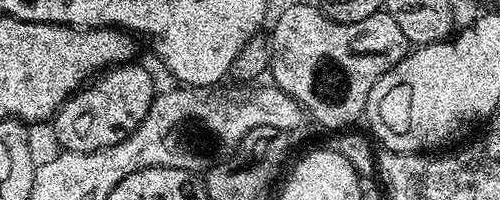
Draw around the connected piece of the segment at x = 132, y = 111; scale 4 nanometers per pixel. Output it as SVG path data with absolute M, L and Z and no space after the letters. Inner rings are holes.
M127 63L97 74L60 106L52 118L52 126L63 150L71 153L100 151L128 139L128 135L140 127L154 101L156 88L153 75L138 64Z

